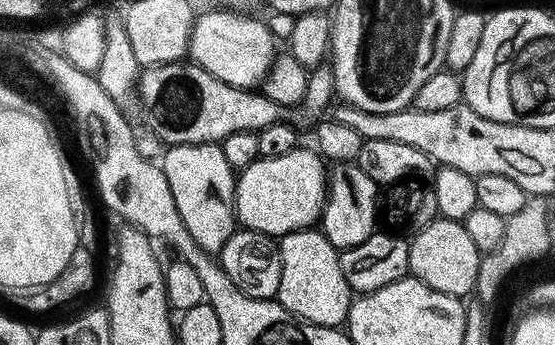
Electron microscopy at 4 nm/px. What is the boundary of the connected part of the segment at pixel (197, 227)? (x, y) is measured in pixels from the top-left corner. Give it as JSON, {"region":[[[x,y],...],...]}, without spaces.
{"region":[[[184,143],[171,146],[160,159],[160,167],[166,174],[172,197],[188,233],[204,252],[221,255],[228,236],[236,229],[234,213],[234,187],[236,171],[229,166],[221,145],[215,143]]]}

